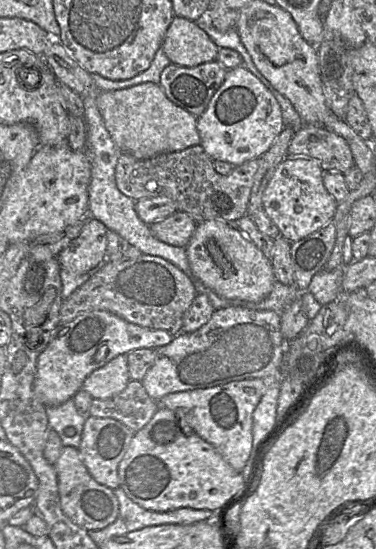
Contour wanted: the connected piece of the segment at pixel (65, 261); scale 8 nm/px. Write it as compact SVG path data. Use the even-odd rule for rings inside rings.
M95 218L85 220L79 236L57 256L61 268L75 274L97 270L107 258L108 229Z

